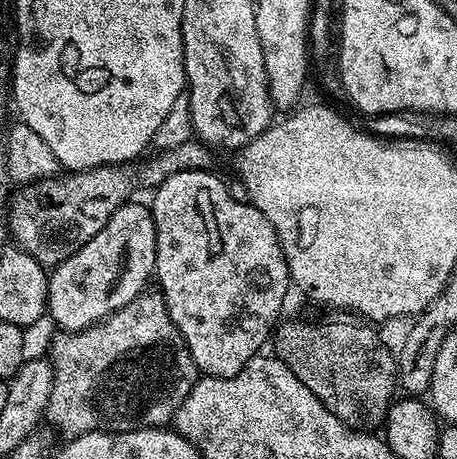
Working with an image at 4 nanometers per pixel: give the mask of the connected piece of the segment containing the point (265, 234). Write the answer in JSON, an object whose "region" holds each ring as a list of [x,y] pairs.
{"region":[[[207,169],[177,171],[173,175],[166,177],[159,185],[154,186],[155,198],[149,201],[149,208],[155,224],[154,276],[157,281],[159,277],[158,292],[163,294],[163,302],[167,305],[169,315],[173,319],[177,331],[181,331],[181,335],[189,347],[189,355],[193,355],[193,363],[199,369],[200,374],[205,377],[232,377],[241,372],[253,358],[260,356],[262,349],[259,348],[266,341],[268,344],[272,340],[273,330],[280,320],[279,312],[282,311],[283,304],[287,301],[287,289],[292,288],[292,283],[287,260],[283,254],[283,245],[279,241],[277,231],[273,231],[273,223],[269,223],[269,219],[265,219],[265,215],[261,215],[261,211],[257,206],[243,199],[238,201],[227,190],[226,183],[217,174],[211,172]]]}

